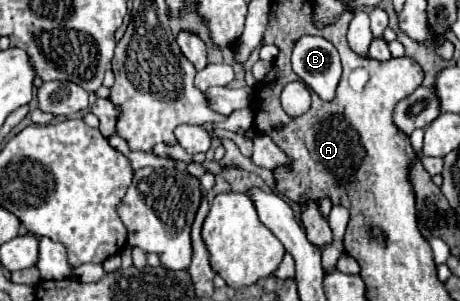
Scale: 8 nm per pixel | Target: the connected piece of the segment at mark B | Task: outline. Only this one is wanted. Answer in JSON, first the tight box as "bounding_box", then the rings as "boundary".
{"bounding_box":[292,36,342,102],"boundary":[[[304,36],[296,42],[292,68],[310,86],[320,100],[332,102],[342,76],[338,50],[322,36]]]}

